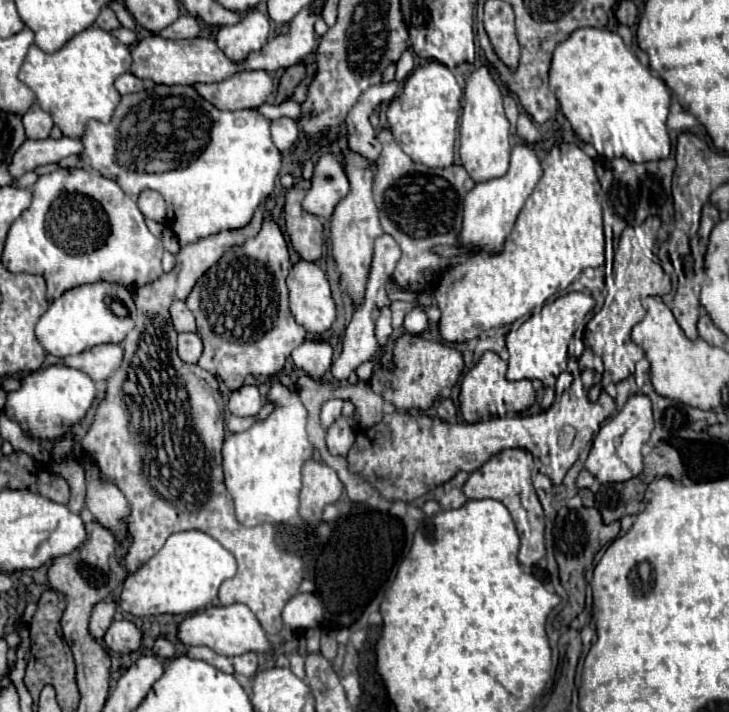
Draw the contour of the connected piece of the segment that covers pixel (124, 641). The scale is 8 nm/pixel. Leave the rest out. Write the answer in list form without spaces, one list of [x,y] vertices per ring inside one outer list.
[[[114,620],[104,636],[104,644],[120,654],[130,654],[140,648],[142,632],[136,628],[134,622],[128,620]]]

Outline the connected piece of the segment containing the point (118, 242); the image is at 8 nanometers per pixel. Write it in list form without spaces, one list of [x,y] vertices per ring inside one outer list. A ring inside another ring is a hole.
[[[58,168],[56,172],[40,176],[32,186],[30,208],[26,208],[8,230],[2,264],[10,272],[42,274],[48,282],[48,300],[54,300],[74,286],[100,280],[118,282],[136,290],[164,274],[160,266],[162,252],[162,242],[148,230],[136,202],[114,180],[84,168]]]

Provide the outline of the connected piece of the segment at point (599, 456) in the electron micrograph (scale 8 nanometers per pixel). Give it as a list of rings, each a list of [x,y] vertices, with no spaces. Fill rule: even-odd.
[[[634,394],[628,398],[626,406],[610,418],[600,432],[594,438],[592,450],[586,460],[588,472],[598,480],[598,482],[626,482],[642,472],[642,444],[650,438],[650,432],[654,428],[654,418],[652,418],[652,404],[650,398],[644,394]]]

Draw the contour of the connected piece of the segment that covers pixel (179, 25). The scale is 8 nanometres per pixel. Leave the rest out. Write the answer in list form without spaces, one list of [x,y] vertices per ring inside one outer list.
[[[184,14],[180,16],[174,24],[166,26],[166,30],[160,32],[162,38],[170,38],[170,40],[178,40],[178,38],[196,38],[200,34],[200,24],[194,16]]]

